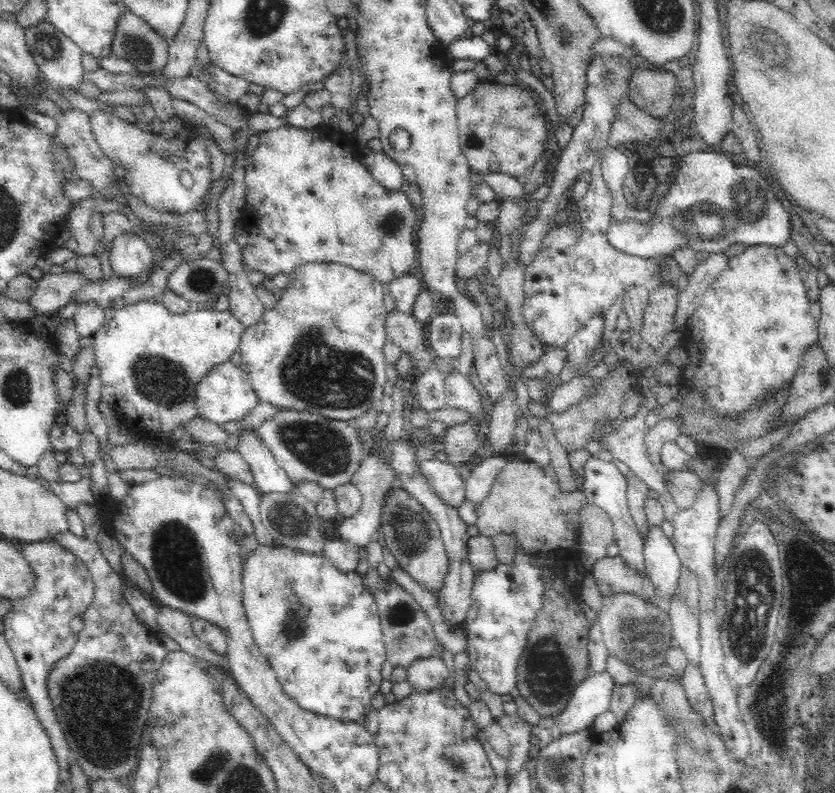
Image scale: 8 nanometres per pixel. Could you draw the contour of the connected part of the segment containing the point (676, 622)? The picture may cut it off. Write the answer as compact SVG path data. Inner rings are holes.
M679 595L668 610L673 645L686 656L687 666L699 668L701 660L700 627L694 610L684 605Z

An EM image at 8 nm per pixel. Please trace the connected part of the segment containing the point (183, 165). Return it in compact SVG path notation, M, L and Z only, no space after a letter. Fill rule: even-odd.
M94 112L90 116L90 123L102 154L114 167L124 170L123 180L128 190L138 200L142 200L148 210L180 216L207 205L214 175L212 175L211 140L206 127L201 129L194 122L192 124L184 122L184 128L178 130L176 136L164 139L164 134L144 132L135 124L100 112ZM158 150L168 150L173 157L167 160ZM181 172L190 172L192 176L190 188L186 188L180 182Z

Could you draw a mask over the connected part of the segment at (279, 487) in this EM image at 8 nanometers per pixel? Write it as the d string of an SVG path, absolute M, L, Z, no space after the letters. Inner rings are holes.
M242 424L235 433L235 452L250 468L258 492L288 492L293 486L290 485L285 473L276 465L276 460L262 440L258 429Z

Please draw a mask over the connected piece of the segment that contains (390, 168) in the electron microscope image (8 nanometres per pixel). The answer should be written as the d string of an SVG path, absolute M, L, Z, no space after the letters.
M364 151L362 164L376 184L384 187L387 191L398 191L403 180L396 164L390 160L382 151Z

